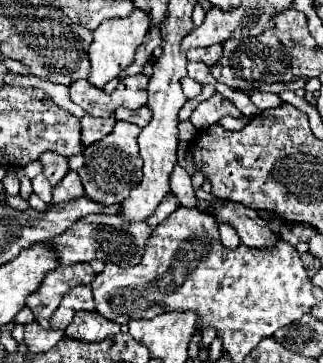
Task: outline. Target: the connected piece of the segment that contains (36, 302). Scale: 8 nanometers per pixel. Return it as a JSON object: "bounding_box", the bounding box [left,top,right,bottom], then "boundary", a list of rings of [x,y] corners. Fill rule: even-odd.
{"bounding_box":[27,262,95,320],"boundary":[[[87,262],[83,264],[71,264],[71,266],[57,266],[55,270],[51,270],[41,286],[35,290],[35,294],[31,294],[27,298],[27,308],[31,308],[31,312],[35,314],[35,320],[51,320],[51,316],[55,314],[61,298],[65,296],[65,292],[69,292],[75,286],[81,284],[91,284],[95,278],[95,272],[91,270],[91,266]]]}

